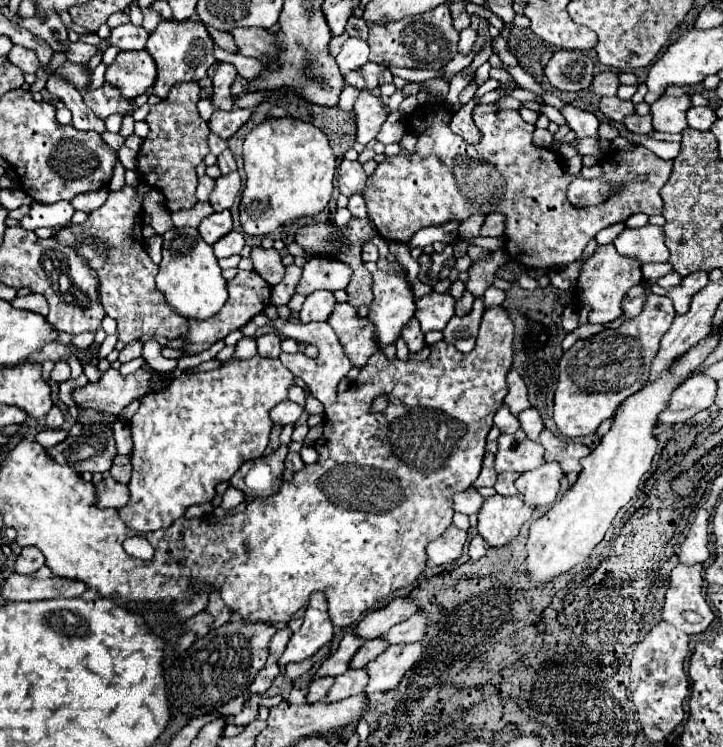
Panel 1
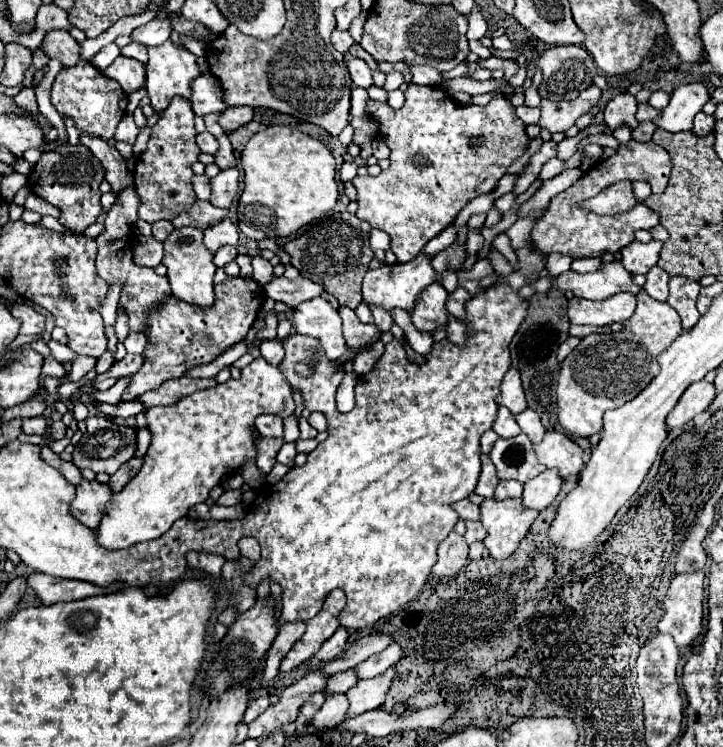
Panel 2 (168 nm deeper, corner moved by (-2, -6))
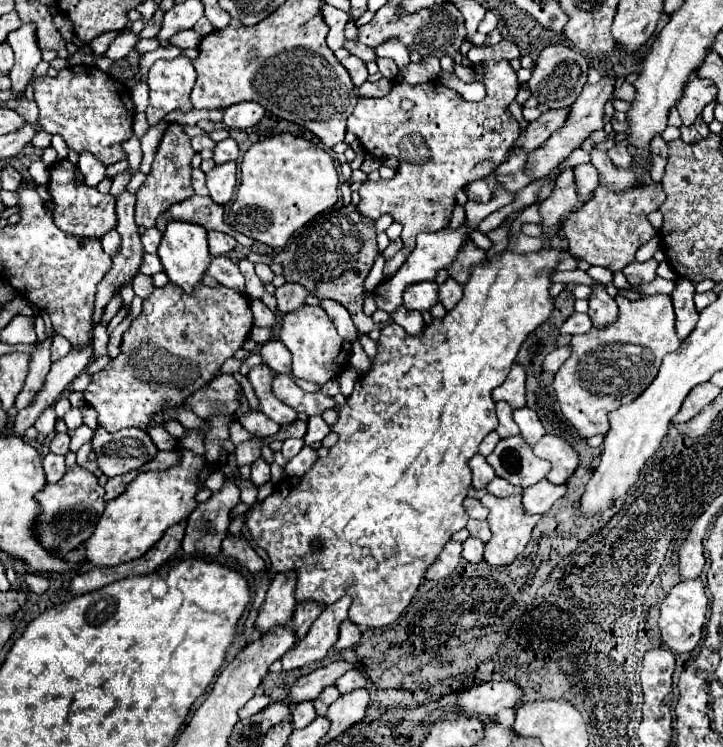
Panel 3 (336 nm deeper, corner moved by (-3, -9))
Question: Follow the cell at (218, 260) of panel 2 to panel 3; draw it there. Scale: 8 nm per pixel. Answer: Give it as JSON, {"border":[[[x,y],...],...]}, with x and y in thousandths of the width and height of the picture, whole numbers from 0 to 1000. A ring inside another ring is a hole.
{"border":[[[293,344],[293,352],[288,355],[285,368],[296,371],[304,382],[318,384],[318,387],[332,390],[335,395],[340,395],[337,371],[335,371],[329,355],[324,355],[318,347],[313,347],[313,344]]]}

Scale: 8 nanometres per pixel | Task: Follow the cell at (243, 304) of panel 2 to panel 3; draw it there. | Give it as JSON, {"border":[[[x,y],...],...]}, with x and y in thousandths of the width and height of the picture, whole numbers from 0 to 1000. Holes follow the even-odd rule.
{"border":[[[230,379],[227,384],[213,387],[213,390],[210,390],[210,395],[199,400],[196,419],[194,419],[194,422],[183,430],[180,440],[169,448],[166,475],[163,475],[160,481],[155,481],[155,483],[152,483],[152,486],[141,494],[141,497],[130,499],[130,502],[127,502],[127,507],[124,507],[124,515],[122,515],[122,518],[119,518],[119,523],[116,523],[116,534],[119,534],[119,539],[122,539],[124,545],[130,545],[130,548],[133,548],[133,553],[136,553],[136,572],[141,572],[141,574],[147,574],[147,577],[152,577],[152,580],[166,577],[166,574],[172,574],[172,572],[191,572],[191,574],[202,574],[202,572],[207,569],[210,558],[213,558],[213,556],[219,556],[224,548],[230,548],[230,545],[252,545],[252,542],[254,542],[254,537],[257,537],[266,526],[271,526],[274,521],[285,518],[293,507],[299,507],[299,502],[302,502],[302,497],[304,497],[307,486],[310,486],[315,478],[321,478],[321,473],[324,473],[324,470],[329,470],[329,467],[335,465],[335,459],[340,456],[340,451],[343,451],[346,440],[349,440],[349,416],[346,416],[346,406],[343,406],[343,400],[340,400],[340,398],[335,398],[329,390],[321,390],[321,387],[307,384],[307,382],[302,382],[302,384],[285,384],[285,382],[279,382],[279,379],[274,379],[274,382],[268,384],[268,390],[266,390],[266,392],[254,392],[254,390],[252,390],[249,384],[243,384],[241,379]]]}

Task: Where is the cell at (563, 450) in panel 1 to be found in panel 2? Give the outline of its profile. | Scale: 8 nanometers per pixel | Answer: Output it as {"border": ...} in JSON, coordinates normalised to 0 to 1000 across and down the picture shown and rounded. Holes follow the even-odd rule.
{"border":[[[757,578],[748,594],[740,597],[740,605],[746,618],[757,627],[770,627],[776,640],[801,635],[809,624],[804,597],[773,578]]]}

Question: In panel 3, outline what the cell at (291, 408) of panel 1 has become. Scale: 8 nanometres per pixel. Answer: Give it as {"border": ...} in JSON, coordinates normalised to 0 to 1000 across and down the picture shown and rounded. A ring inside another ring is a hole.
{"border":[[[346,548],[340,556],[329,558],[329,564],[332,564],[332,569],[335,569],[343,580],[349,580],[349,582],[354,582],[354,585],[373,585],[373,582],[382,582],[385,574],[387,574],[387,572],[385,572],[376,561],[371,561],[362,550],[351,550],[351,548]]]}

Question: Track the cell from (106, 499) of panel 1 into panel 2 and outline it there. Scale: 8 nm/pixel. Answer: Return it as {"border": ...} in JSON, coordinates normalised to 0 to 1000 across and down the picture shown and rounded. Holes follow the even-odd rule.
{"border":[[[115,643],[112,648],[107,648],[107,664],[98,675],[98,685],[109,699],[131,710],[137,707],[137,699],[145,688],[145,677],[154,667],[156,667],[156,659],[151,648]]]}

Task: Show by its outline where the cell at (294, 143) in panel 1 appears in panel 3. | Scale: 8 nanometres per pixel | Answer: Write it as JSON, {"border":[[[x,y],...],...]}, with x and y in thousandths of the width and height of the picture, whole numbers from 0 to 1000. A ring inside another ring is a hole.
{"border":[[[401,178],[351,191],[332,221],[332,250],[318,277],[318,301],[371,331],[390,331],[434,288],[467,269],[467,229],[456,205]]]}

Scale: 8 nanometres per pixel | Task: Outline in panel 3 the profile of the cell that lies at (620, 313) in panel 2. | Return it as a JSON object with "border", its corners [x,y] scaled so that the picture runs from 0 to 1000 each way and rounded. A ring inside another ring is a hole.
{"border":[[[791,419],[780,435],[775,438],[777,448],[797,448],[797,446],[811,446],[819,438],[819,430],[811,419]]]}

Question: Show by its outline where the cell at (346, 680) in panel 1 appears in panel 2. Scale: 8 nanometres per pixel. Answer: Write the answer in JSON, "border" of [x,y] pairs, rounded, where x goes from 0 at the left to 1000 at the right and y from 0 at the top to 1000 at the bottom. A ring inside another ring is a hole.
{"border":[[[458,929],[452,932],[450,942],[444,945],[444,950],[433,959],[433,969],[438,975],[458,975],[463,969],[469,969],[469,964],[477,961],[483,950],[483,937],[477,929]]]}

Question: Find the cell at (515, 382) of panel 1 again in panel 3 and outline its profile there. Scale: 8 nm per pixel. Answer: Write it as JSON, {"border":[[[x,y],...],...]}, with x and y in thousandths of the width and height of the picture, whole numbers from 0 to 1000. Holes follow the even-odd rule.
{"border":[[[711,486],[700,510],[680,523],[680,531],[683,537],[700,537],[705,539],[708,548],[719,548],[728,542],[728,518],[725,518],[725,510],[728,510],[728,497],[722,489]]]}

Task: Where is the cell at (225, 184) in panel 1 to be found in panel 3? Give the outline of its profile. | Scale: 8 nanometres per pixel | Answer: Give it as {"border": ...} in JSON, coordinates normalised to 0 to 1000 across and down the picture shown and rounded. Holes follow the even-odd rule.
{"border":[[[315,216],[307,221],[299,221],[293,229],[285,232],[285,250],[290,256],[290,264],[302,274],[318,272],[326,253],[326,218]]]}

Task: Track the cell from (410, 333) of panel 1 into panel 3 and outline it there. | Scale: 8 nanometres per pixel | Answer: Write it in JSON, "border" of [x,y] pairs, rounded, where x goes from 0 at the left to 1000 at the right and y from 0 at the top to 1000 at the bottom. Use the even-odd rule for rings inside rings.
{"border":[[[550,411],[545,419],[539,419],[539,424],[550,435],[556,435],[564,448],[578,448],[584,443],[584,438],[586,438],[586,427],[584,427],[581,416],[564,416],[559,411]]]}

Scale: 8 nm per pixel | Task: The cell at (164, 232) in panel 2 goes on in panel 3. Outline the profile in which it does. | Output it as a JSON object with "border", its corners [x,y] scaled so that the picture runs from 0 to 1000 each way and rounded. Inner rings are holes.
{"border":[[[216,304],[202,307],[202,309],[194,315],[194,323],[196,323],[202,339],[216,339],[216,333],[219,333],[219,328],[221,328],[221,320],[224,320],[224,312],[221,312]]]}

